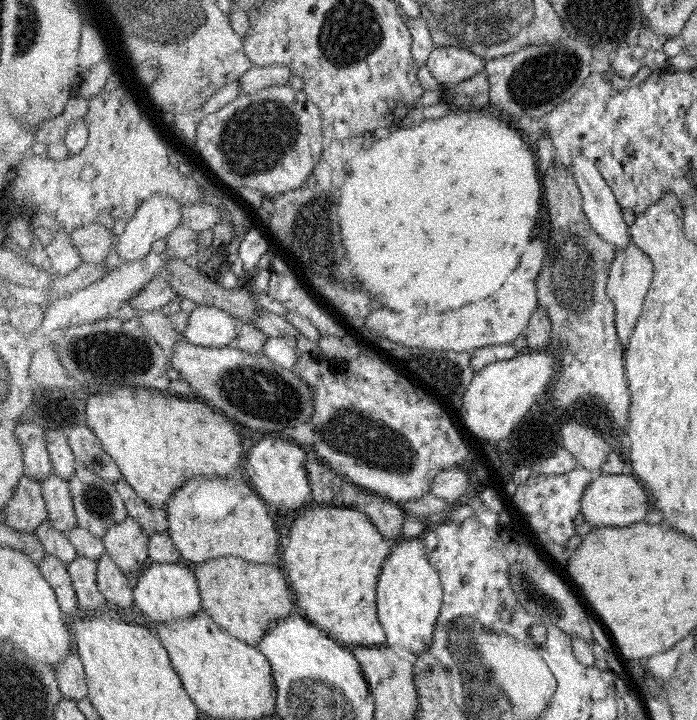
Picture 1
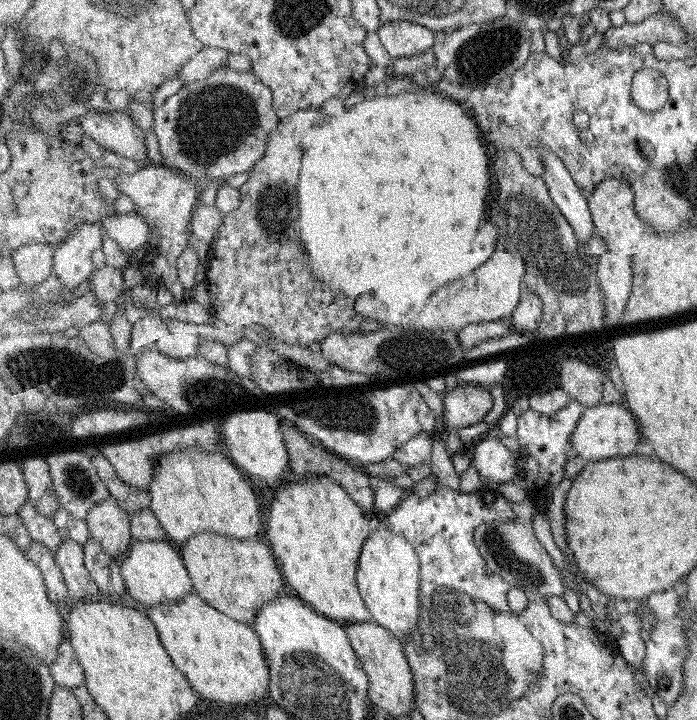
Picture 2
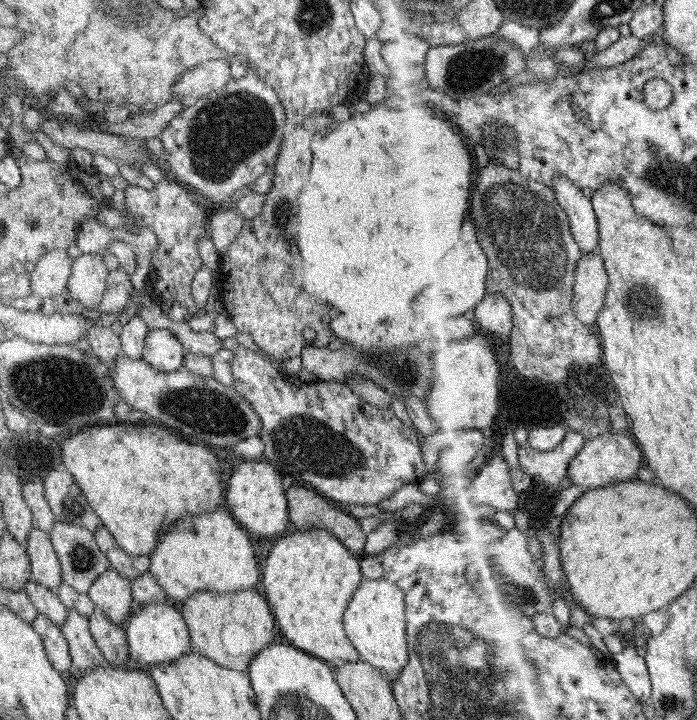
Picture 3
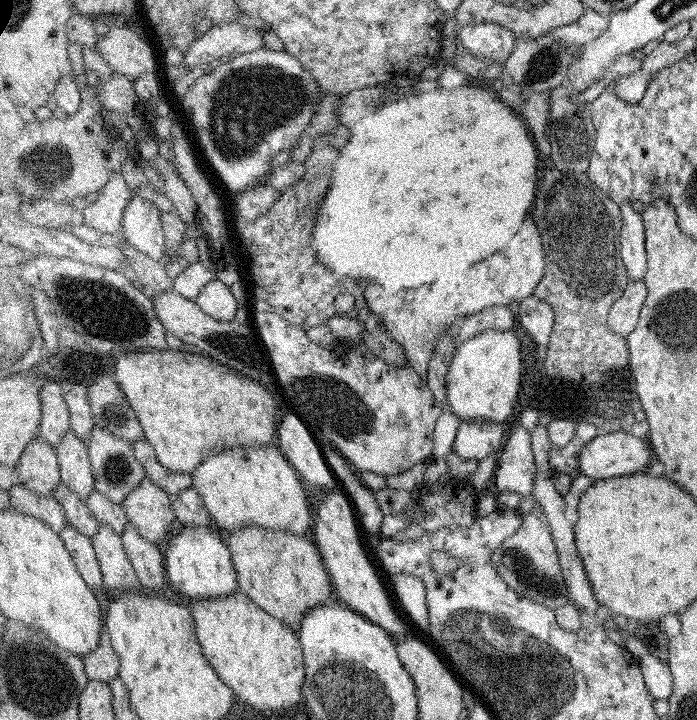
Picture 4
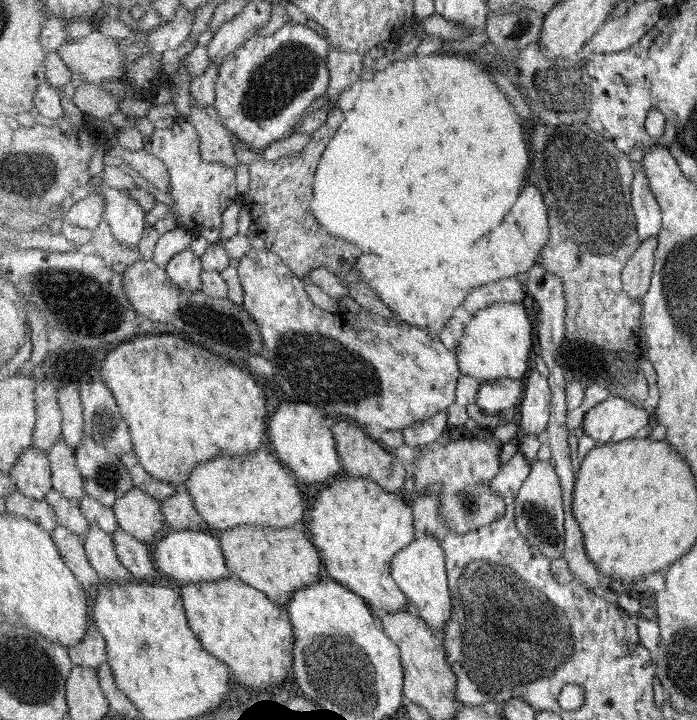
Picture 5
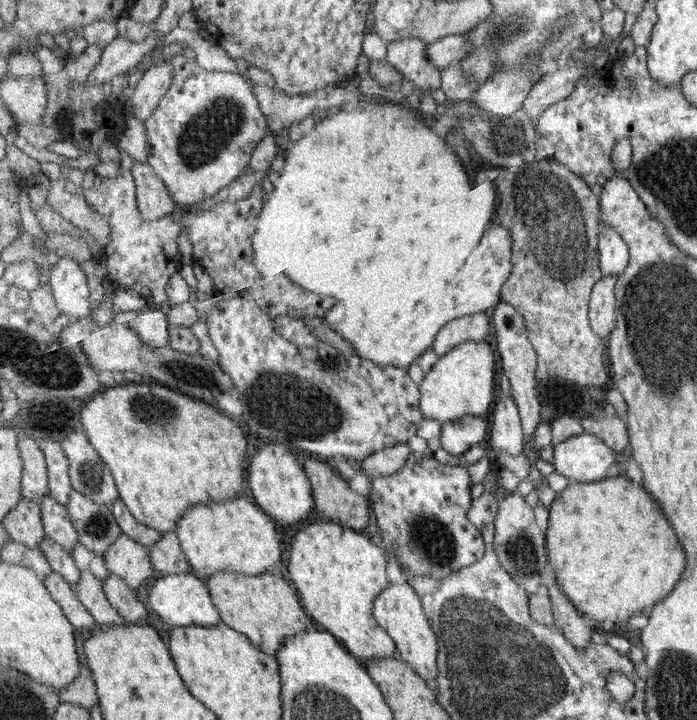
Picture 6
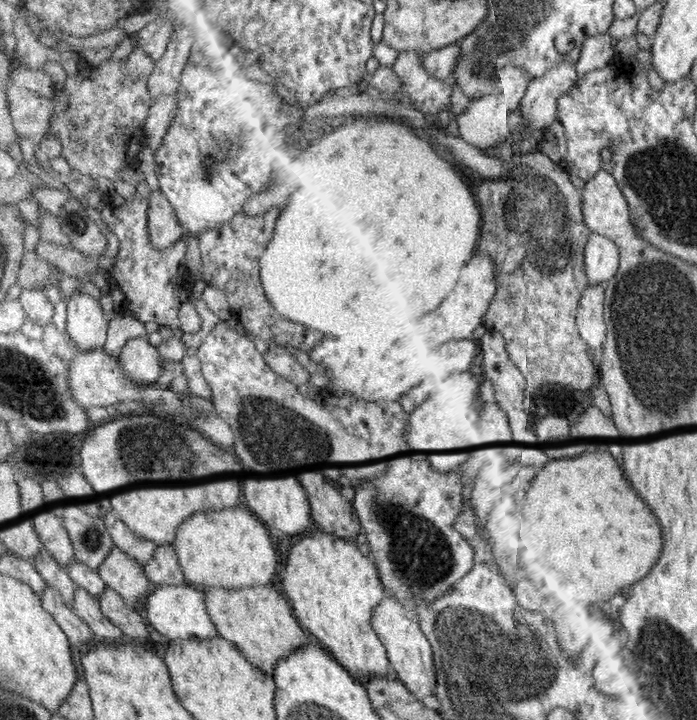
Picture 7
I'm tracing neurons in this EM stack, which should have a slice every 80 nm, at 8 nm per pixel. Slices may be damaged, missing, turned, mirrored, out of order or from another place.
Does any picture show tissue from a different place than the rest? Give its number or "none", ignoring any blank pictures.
none

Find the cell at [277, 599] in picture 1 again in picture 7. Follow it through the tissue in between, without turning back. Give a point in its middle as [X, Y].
[260, 620]

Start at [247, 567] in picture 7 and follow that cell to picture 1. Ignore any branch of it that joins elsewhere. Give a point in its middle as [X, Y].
[210, 518]

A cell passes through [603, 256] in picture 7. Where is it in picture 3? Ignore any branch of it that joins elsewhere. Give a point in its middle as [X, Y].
[585, 222]

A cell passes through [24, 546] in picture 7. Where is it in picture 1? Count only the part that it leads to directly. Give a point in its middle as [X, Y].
[28, 511]

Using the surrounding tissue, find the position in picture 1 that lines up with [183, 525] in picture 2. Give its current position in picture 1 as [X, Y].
[203, 555]

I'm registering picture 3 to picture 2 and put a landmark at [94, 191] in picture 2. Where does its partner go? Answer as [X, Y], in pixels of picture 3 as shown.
[110, 203]

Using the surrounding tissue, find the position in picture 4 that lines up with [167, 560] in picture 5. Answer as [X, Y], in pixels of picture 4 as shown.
[182, 574]

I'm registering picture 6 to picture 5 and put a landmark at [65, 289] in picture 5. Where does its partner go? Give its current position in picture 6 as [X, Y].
[8, 347]

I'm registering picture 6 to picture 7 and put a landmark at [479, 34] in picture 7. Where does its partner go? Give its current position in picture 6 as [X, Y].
[471, 28]

